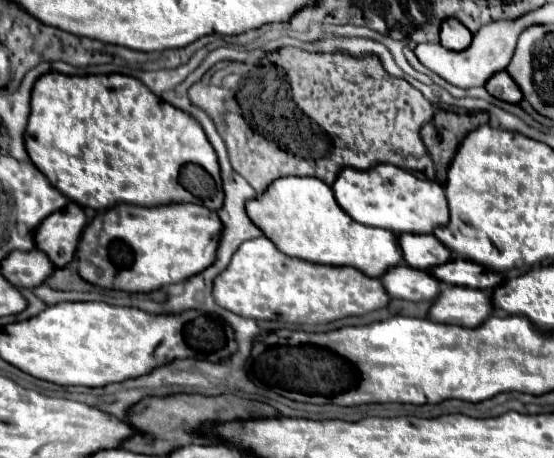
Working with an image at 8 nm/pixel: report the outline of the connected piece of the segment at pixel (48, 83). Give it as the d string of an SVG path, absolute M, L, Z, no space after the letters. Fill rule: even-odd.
M47 73L39 77L31 91L25 149L31 163L49 183L83 209L105 211L117 203L151 207L193 201L197 205L211 205L221 189L217 155L201 125L187 113L163 103L163 99L147 91L139 79L119 73L85 77Z

